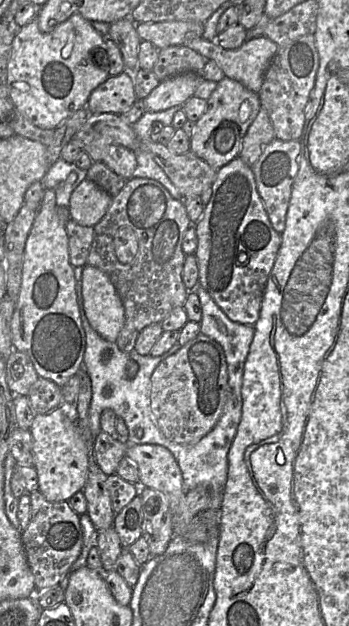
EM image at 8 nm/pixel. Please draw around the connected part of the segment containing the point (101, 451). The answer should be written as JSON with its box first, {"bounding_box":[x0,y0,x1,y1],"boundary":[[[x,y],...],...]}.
{"bounding_box":[93,431,126,475],"boundary":[[[101,431],[93,443],[93,460],[105,475],[113,475],[116,474],[120,460],[126,456],[126,450],[126,442]]]}

